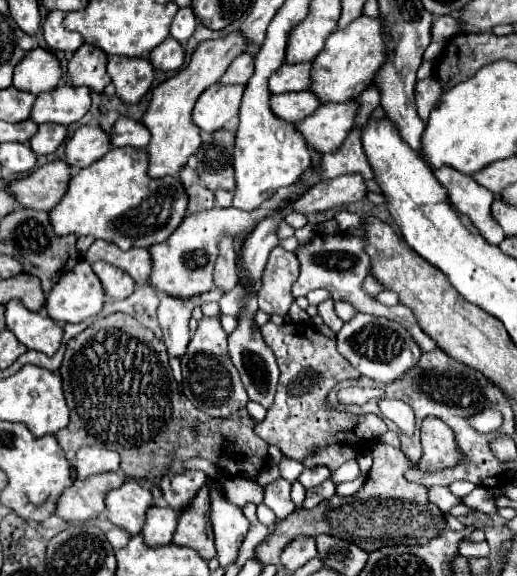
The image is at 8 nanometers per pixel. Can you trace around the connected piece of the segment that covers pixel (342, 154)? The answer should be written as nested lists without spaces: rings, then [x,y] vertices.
[[[357,126],[351,130],[351,134],[345,138],[345,142],[335,150],[333,154],[323,154],[321,160],[321,178],[331,180],[343,174],[353,174],[359,172],[363,178],[373,180],[375,172],[363,152],[363,142],[361,142],[363,126]]]

